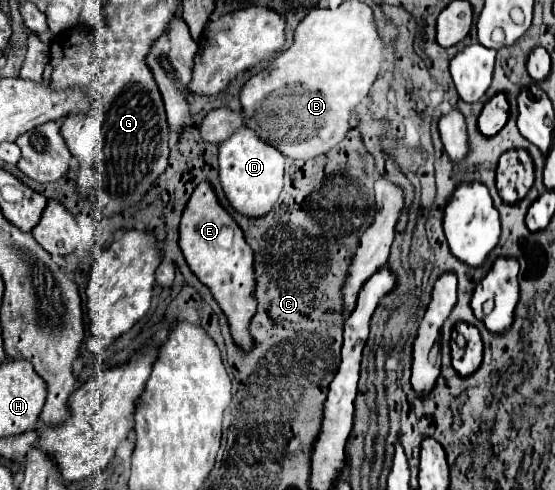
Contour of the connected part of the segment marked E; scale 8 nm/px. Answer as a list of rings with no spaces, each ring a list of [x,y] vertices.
[[[201,183],[193,191],[183,211],[179,225],[179,247],[187,259],[189,269],[205,287],[211,289],[221,311],[227,315],[233,341],[241,347],[241,351],[251,351],[251,347],[255,347],[255,339],[249,333],[249,323],[257,311],[253,249],[245,243],[243,231],[235,219],[219,205],[209,183]]]

